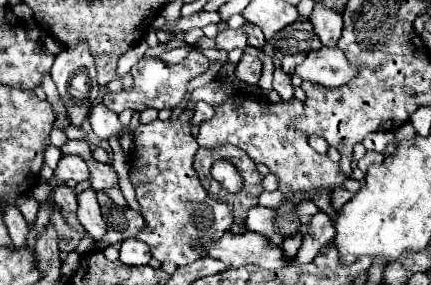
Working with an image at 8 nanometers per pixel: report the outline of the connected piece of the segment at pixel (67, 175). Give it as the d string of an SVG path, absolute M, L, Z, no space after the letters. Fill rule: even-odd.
M63 155L61 161L59 161L59 165L57 165L57 169L55 169L55 177L49 183L57 185L57 181L75 179L75 175L77 175L77 183L89 181L89 167L87 167L85 159L79 157L79 155Z

